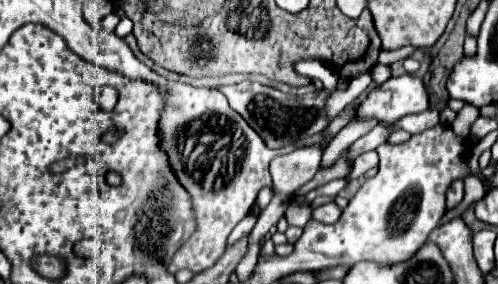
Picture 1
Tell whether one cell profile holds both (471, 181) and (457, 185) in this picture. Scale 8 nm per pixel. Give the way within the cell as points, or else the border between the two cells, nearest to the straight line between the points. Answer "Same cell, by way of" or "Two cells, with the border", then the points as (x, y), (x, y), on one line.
Two cells, with the border (447, 211), (452, 211), (453, 209), (456, 209), (463, 202), (465, 196), (465, 186), (463, 179)

